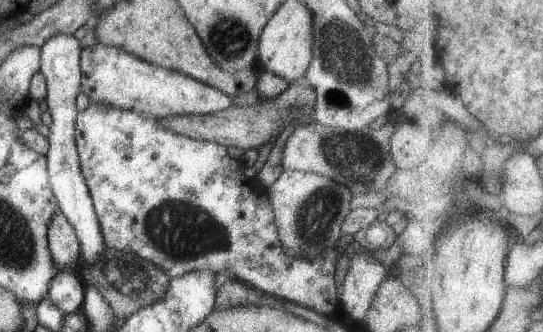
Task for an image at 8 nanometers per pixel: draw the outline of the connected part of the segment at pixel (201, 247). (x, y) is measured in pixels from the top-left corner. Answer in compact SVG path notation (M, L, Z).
M92 102L88 108L79 111L77 121L75 122L75 129L75 141L83 175L85 176L86 184L93 200L100 232L106 247L137 254L140 258L163 270L170 279L192 271L214 271L217 273L219 270L228 269L231 278L238 279L247 286L253 286L258 290L262 290L265 296L276 296L276 298L300 304L300 306L310 308L323 315L332 314L336 310L339 299L336 297L338 288L336 288L336 282L334 281L334 272L336 270L336 261L338 260L338 256L340 256L338 244L334 247L326 248L323 253L316 255L313 259L291 257L284 253L274 209L265 188L260 183L257 183L255 180L249 180L244 175L246 168L244 162L231 158L225 146L214 141L199 141L183 137L164 130L159 125L158 119L151 119L140 113L115 109L114 107L110 108L109 106Z

